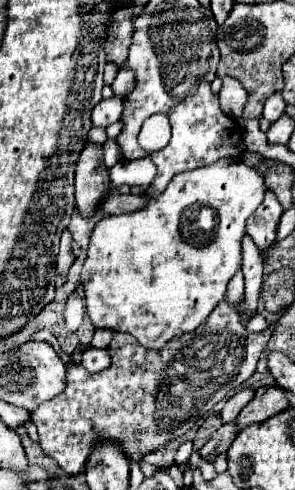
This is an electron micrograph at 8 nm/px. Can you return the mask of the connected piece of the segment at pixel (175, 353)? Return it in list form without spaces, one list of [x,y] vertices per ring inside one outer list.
[[[219,302],[217,310],[201,324],[193,334],[183,334],[181,338],[173,338],[169,346],[161,350],[149,350],[137,342],[131,334],[117,332],[107,348],[111,356],[111,366],[97,372],[87,374],[83,366],[69,366],[65,374],[65,390],[55,398],[41,404],[33,414],[31,420],[39,432],[39,446],[45,454],[49,454],[63,470],[71,470],[69,474],[83,472],[87,456],[91,452],[93,442],[99,438],[111,438],[121,442],[127,456],[139,460],[149,450],[157,450],[165,442],[183,436],[189,428],[193,428],[203,416],[211,414],[211,408],[227,398],[231,390],[241,386],[257,366],[261,352],[265,350],[267,342],[275,332],[275,324],[265,328],[263,332],[251,334],[245,330],[241,316],[231,308],[227,302]]]

